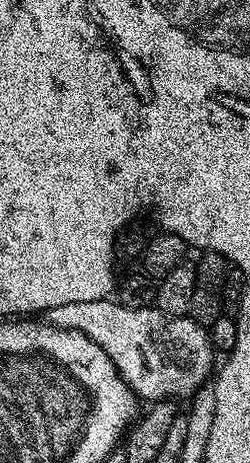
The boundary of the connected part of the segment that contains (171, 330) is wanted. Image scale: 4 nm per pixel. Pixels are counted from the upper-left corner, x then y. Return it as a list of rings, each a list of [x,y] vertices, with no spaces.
[[[102,299],[91,303],[63,303],[63,307],[48,310],[47,321],[60,329],[76,329],[78,333],[87,335],[87,339],[91,339],[108,355],[122,381],[145,403],[182,399],[181,397],[192,398],[193,394],[210,380],[215,369],[215,350],[210,334],[204,326],[193,321],[188,315],[168,317],[156,307],[136,309],[118,305],[113,299]]]

